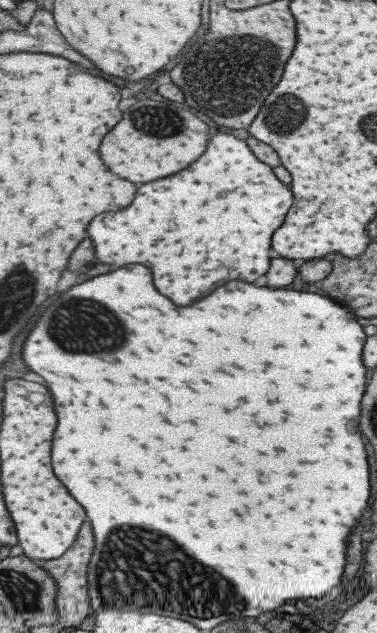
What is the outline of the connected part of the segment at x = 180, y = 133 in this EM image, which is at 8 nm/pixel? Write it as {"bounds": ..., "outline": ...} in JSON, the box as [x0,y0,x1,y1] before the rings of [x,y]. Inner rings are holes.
{"bounds":[101,100,209,184],"outline":[[[141,100],[137,106],[125,112],[125,118],[105,136],[101,146],[101,156],[105,164],[121,178],[129,178],[137,184],[147,184],[171,174],[177,174],[189,168],[195,160],[199,160],[209,144],[209,124],[203,122],[197,114],[183,110],[179,104],[169,100]],[[137,112],[137,126],[135,126]]]}

